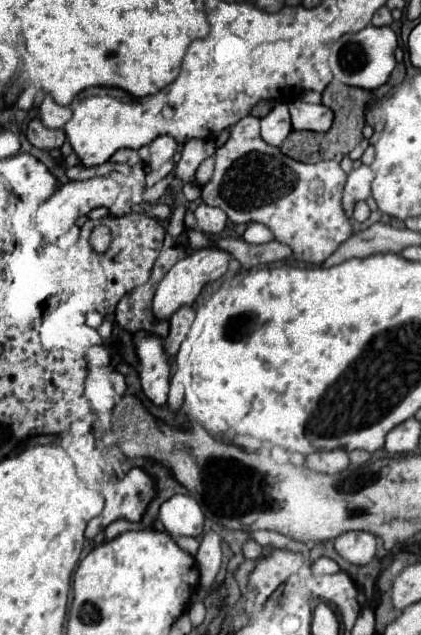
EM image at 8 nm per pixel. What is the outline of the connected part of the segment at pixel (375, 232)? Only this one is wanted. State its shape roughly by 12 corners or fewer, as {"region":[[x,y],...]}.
{"region":[[373,223],[353,233],[323,267],[349,257],[401,253],[405,229]]}

